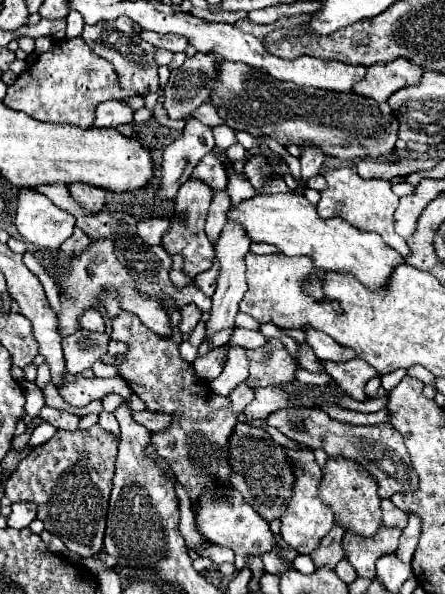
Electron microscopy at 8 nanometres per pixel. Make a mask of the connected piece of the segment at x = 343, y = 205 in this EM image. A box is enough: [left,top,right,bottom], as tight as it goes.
[317,167,409,257]

